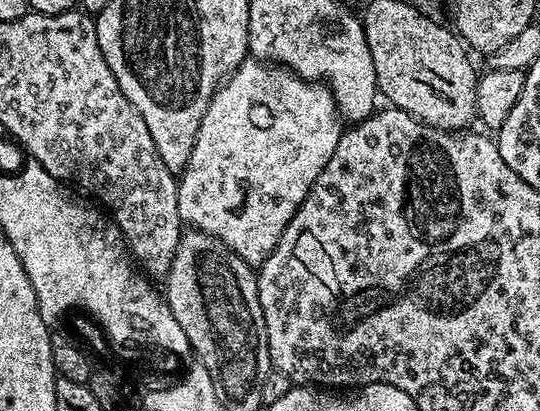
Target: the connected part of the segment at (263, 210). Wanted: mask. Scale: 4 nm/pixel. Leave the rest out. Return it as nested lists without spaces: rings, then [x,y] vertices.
[[[254,58],[244,60],[220,84],[218,90],[213,94],[205,114],[201,118],[201,126],[197,130],[197,142],[193,142],[193,150],[189,154],[189,162],[183,167],[183,171],[178,177],[179,197],[177,198],[177,206],[179,207],[180,221],[184,225],[190,226],[196,232],[204,232],[210,236],[215,236],[221,242],[225,242],[225,246],[229,246],[229,250],[233,250],[233,254],[240,256],[246,264],[252,266],[263,264],[265,258],[269,258],[269,254],[277,246],[277,242],[281,238],[285,226],[289,226],[293,214],[297,214],[301,202],[305,202],[313,182],[317,182],[317,174],[321,174],[321,170],[325,170],[329,158],[333,158],[333,154],[337,150],[337,142],[344,131],[345,124],[340,117],[339,107],[335,105],[333,94],[326,83],[303,80],[291,69],[270,62]]]

